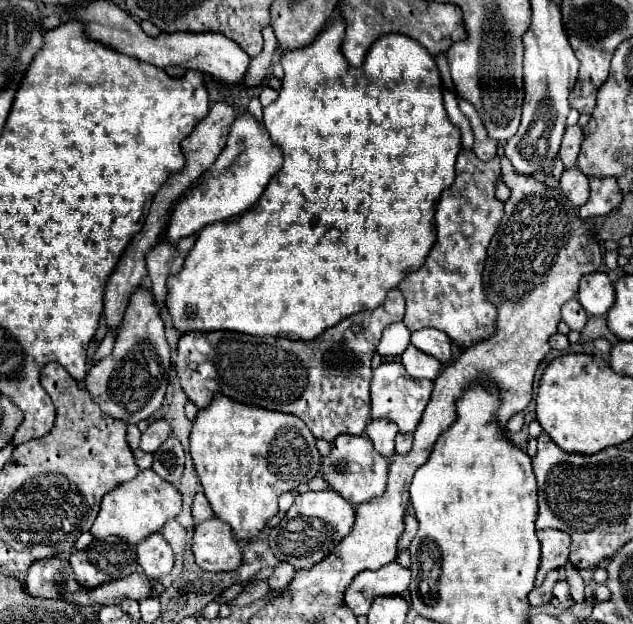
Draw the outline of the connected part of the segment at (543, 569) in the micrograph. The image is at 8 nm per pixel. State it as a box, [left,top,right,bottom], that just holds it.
[535,529,571,587]

